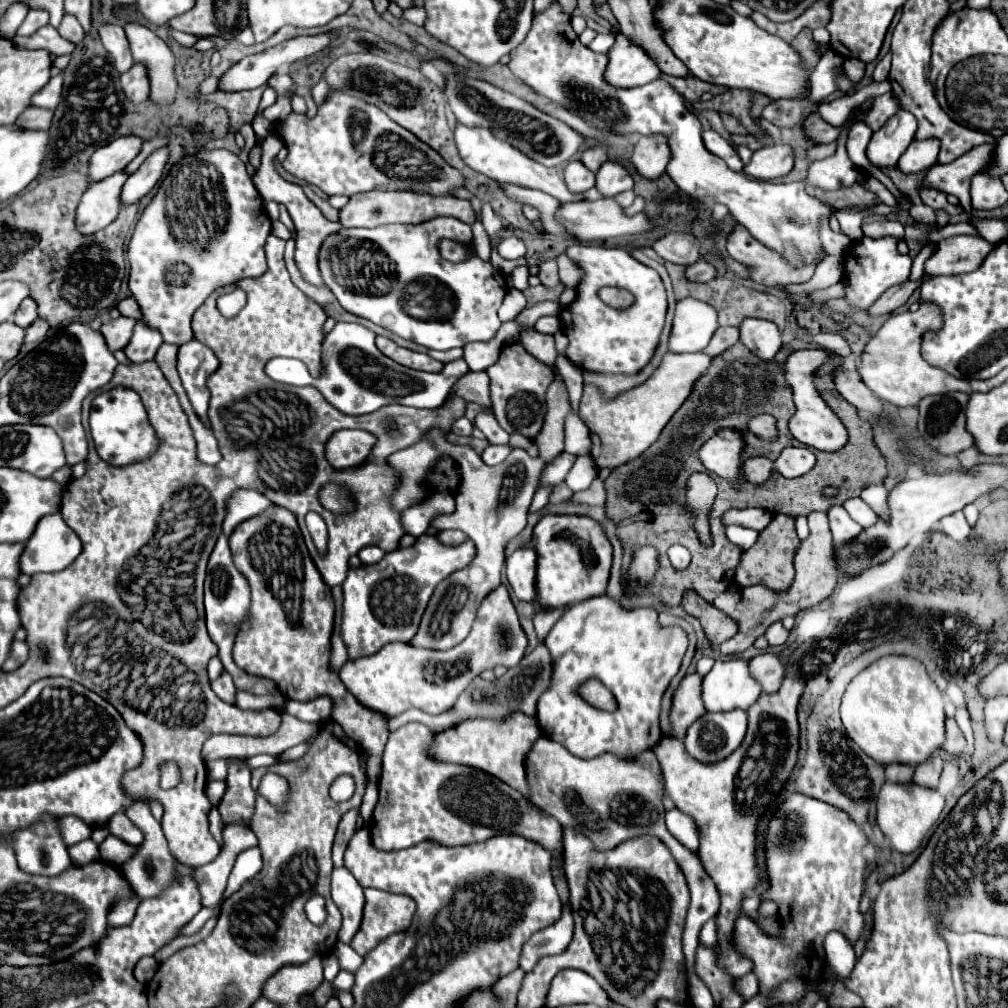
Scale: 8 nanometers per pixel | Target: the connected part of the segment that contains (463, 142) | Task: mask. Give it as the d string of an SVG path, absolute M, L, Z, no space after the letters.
M458 122L456 130L454 130L454 140L456 140L458 152L466 166L470 166L472 170L476 170L480 174L486 174L488 178L492 178L500 184L516 184L516 186L524 186L524 188L536 188L540 192L552 194L560 202L582 200L582 194L568 192L568 188L564 186L564 174L560 168L540 166L536 160L528 158L522 150L516 150L516 146L512 146L510 142L504 142L504 138L494 134L494 130L480 128L480 126L462 126L462 122Z

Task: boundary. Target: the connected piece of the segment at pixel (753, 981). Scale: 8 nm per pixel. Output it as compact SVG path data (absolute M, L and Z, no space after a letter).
M746 974L738 980L734 980L734 986L736 986L738 994L742 994L746 1000L754 998L758 994L758 978L754 974Z

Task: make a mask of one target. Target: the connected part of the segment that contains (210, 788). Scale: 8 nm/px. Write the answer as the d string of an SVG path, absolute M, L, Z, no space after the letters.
M212 780L212 782L208 782L208 786L206 786L206 794L208 794L208 798L210 798L210 802L212 802L214 808L218 806L220 798L224 796L224 792L226 792L226 782L224 782L224 780L220 780L220 782Z

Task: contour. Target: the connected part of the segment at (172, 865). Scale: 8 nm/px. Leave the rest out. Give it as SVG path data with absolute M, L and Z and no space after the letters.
M130 808L128 818L142 830L144 842L138 846L138 852L122 864L122 874L128 878L128 882L136 890L136 894L140 894L142 898L160 896L170 886L170 882L180 876L180 872L178 872L180 862L176 862L176 858L172 858L172 852L168 850L168 842L166 842L160 822L154 818L148 818L148 810L132 810Z

